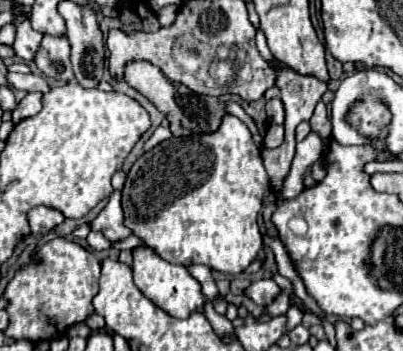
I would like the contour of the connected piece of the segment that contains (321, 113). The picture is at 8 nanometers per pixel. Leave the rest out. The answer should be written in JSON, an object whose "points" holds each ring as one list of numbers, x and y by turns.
{"points":[[322,100,316,105,316,110,314,110,314,114,312,114,309,123,312,131,318,132,322,139,331,137,332,124,328,118,327,106,324,106]]}

